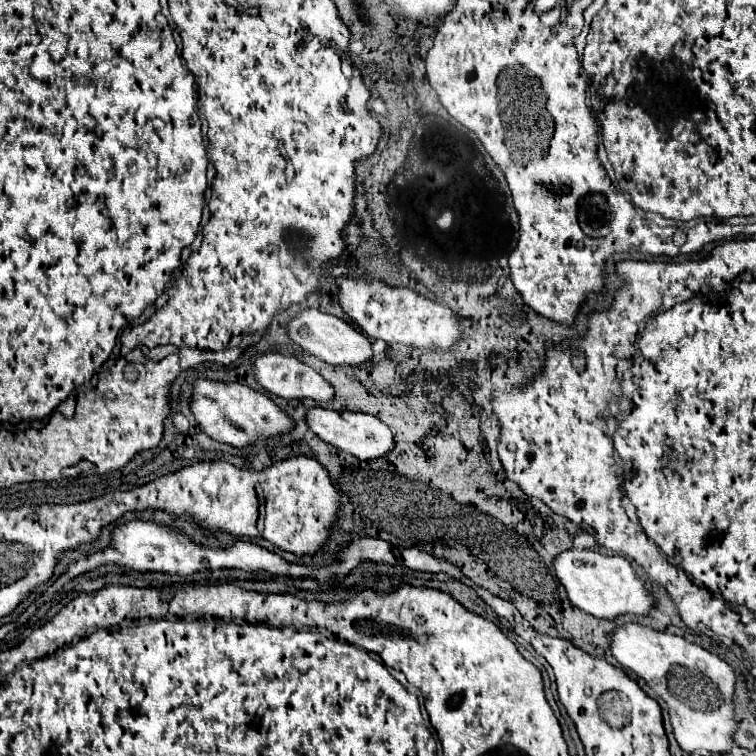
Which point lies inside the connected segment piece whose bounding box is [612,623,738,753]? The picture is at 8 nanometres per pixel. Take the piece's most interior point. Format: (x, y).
(698, 686)

